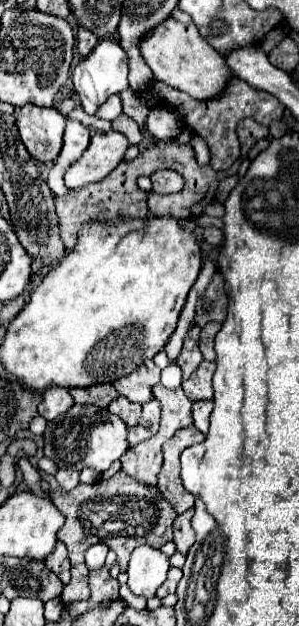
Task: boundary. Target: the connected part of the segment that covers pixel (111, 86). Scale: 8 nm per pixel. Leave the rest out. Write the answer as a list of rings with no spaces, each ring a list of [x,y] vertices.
[[[106,37],[102,39],[92,53],[86,59],[80,59],[80,63],[74,67],[72,71],[72,83],[76,93],[82,99],[82,109],[88,115],[94,115],[94,111],[106,101],[108,95],[112,93],[122,93],[124,89],[128,89],[128,55],[122,49],[120,41],[114,37]]]

